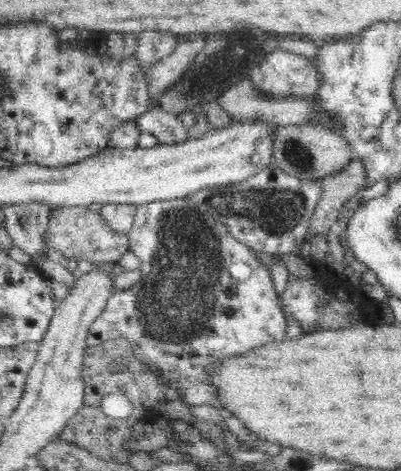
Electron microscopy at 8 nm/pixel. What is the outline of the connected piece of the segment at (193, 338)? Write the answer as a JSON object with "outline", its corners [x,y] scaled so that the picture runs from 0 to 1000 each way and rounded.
{"outline":[[[459,420],[409,425],[357,435],[342,435],[342,454],[337,454],[337,476],[332,476],[329,488],[319,495],[324,531],[332,539],[342,541],[347,554],[352,554],[349,577],[352,597],[337,601],[329,609],[304,616],[299,622],[287,622],[272,631],[257,654],[257,662],[237,677],[237,684],[227,690],[222,709],[214,720],[217,741],[249,735],[254,728],[282,724],[284,720],[317,720],[337,732],[339,764],[349,764],[354,773],[364,773],[374,786],[389,786],[409,807],[414,807],[416,824],[429,834],[426,841],[444,843],[474,862],[496,862],[499,858],[526,858],[546,870],[546,879],[556,883],[556,896],[569,904],[571,913],[591,928],[594,934],[631,934],[631,921],[621,921],[621,913],[606,913],[606,898],[591,887],[581,887],[581,881],[551,856],[544,847],[544,832],[539,824],[514,811],[521,792],[534,792],[534,783],[516,783],[521,777],[541,773],[546,766],[561,764],[566,758],[591,756],[601,752],[616,752],[626,743],[651,739],[661,730],[681,730],[681,726],[706,726],[713,715],[713,675],[703,650],[698,648],[691,618],[686,616],[683,597],[673,573],[668,573],[661,561],[653,561],[641,546],[641,535],[613,522],[606,514],[596,514],[586,505],[576,503],[569,493],[566,480],[559,480],[551,471],[526,463],[521,450],[506,450],[491,442],[486,429],[474,429]]]}

